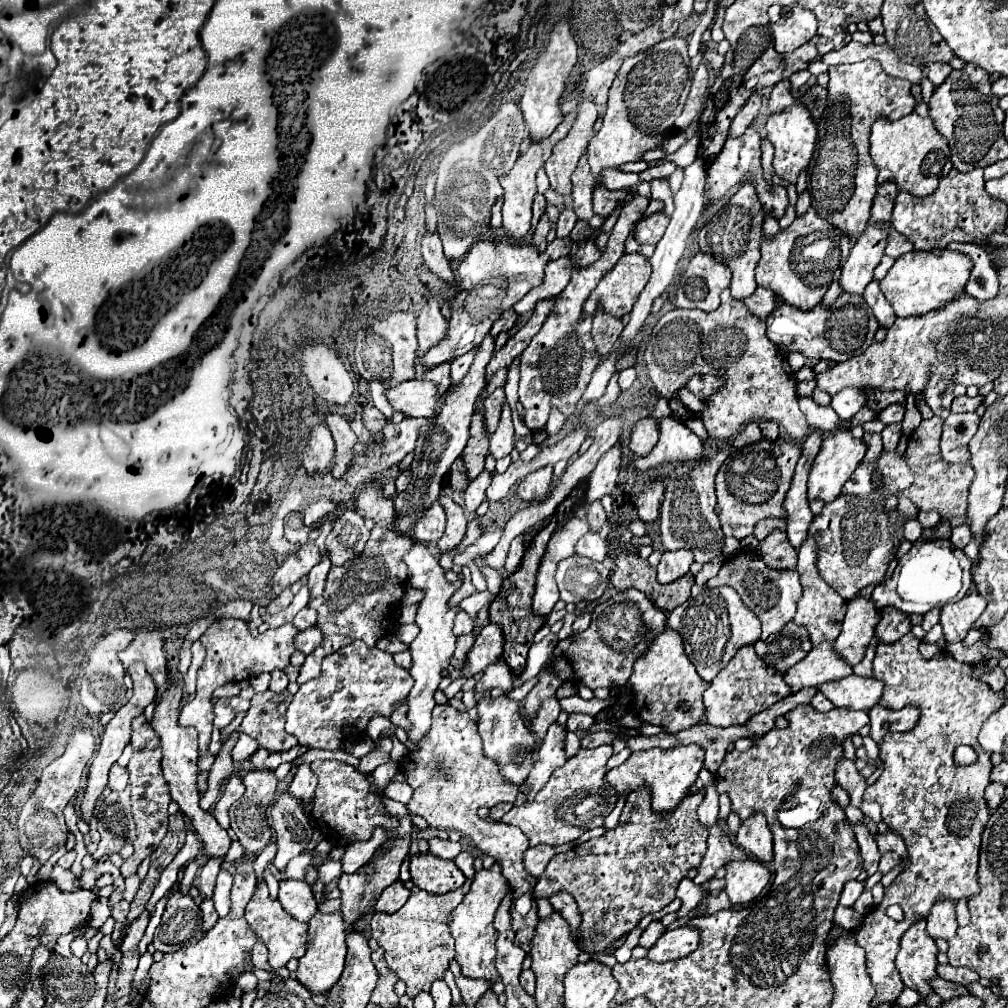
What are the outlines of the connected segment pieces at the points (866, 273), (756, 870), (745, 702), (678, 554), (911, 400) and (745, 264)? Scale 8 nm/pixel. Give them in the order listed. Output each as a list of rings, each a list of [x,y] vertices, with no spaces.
[[[869,224],[861,238],[853,244],[851,254],[841,272],[843,292],[847,294],[863,294],[865,286],[873,280],[873,270],[881,262],[885,254],[885,244],[889,234],[885,228],[877,224]]]
[[[753,858],[729,862],[725,870],[727,870],[725,892],[729,894],[729,900],[735,906],[755,900],[771,880],[771,872]]]
[[[749,644],[733,656],[733,660],[719,672],[719,676],[713,678],[711,686],[703,692],[707,722],[711,726],[719,726],[719,728],[727,728],[727,726],[735,726],[735,724],[739,724],[739,726],[747,724],[753,714],[773,706],[777,700],[783,700],[789,694],[793,694],[793,692],[785,684],[783,672],[769,668],[769,664],[765,664],[757,656],[753,644]]]
[[[689,550],[663,552],[663,558],[657,566],[659,584],[669,584],[669,582],[675,582],[677,578],[685,576],[689,572],[691,564],[693,564],[693,552],[689,552]]]
[[[905,392],[905,398],[907,398],[905,400],[907,412],[905,412],[905,420],[901,424],[903,424],[903,434],[911,436],[913,430],[921,424],[921,414],[919,414],[919,410],[915,406],[915,394],[913,392]]]
[[[745,182],[737,194],[733,194],[729,198],[729,202],[699,230],[697,242],[699,248],[707,254],[711,254],[715,260],[721,260],[721,264],[729,266],[733,272],[733,280],[731,280],[731,296],[737,300],[745,300],[755,288],[755,266],[759,262],[759,246],[761,246],[761,238],[763,238],[763,208],[761,202],[757,198],[757,192],[753,188],[753,184]]]

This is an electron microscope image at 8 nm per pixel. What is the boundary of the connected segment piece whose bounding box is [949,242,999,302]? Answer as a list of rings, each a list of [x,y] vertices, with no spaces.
[[[951,242],[949,248],[967,254],[975,262],[975,270],[971,272],[965,292],[979,302],[985,302],[985,300],[997,296],[999,280],[997,280],[997,272],[991,268],[989,254],[985,252],[985,248],[977,246],[977,244],[957,244],[957,242]]]

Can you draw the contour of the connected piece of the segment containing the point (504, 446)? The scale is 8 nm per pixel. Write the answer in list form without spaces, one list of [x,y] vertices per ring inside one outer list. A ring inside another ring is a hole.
[[[505,402],[497,432],[489,440],[489,452],[493,454],[495,460],[509,456],[509,452],[513,450],[513,434],[515,434],[515,430],[513,430],[513,420],[511,420],[511,408]]]

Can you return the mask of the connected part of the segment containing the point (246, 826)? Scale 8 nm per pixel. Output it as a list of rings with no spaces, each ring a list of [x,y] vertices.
[[[255,770],[247,772],[243,776],[245,784],[245,794],[233,808],[229,808],[229,818],[231,818],[231,828],[237,834],[237,840],[245,848],[247,854],[259,854],[269,842],[271,842],[271,826],[269,826],[269,808],[275,800],[275,788],[277,788],[277,778],[273,770]]]

